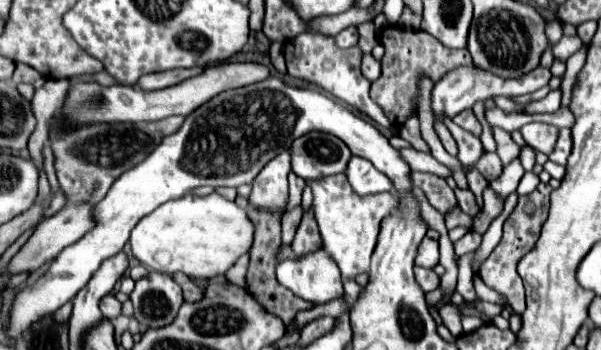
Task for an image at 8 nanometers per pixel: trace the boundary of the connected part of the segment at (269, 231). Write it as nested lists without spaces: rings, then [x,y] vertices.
[[[250,207],[248,209],[248,219],[254,223],[256,231],[254,231],[254,245],[250,249],[250,267],[248,267],[248,273],[246,273],[246,291],[252,293],[264,305],[264,309],[270,309],[270,313],[276,313],[278,317],[282,317],[282,321],[286,325],[290,325],[290,321],[294,319],[298,309],[310,309],[312,305],[300,301],[292,291],[284,289],[276,281],[276,275],[274,275],[276,251],[280,247],[280,219],[282,219],[282,213],[274,213],[274,211],[264,213],[264,209]]]

